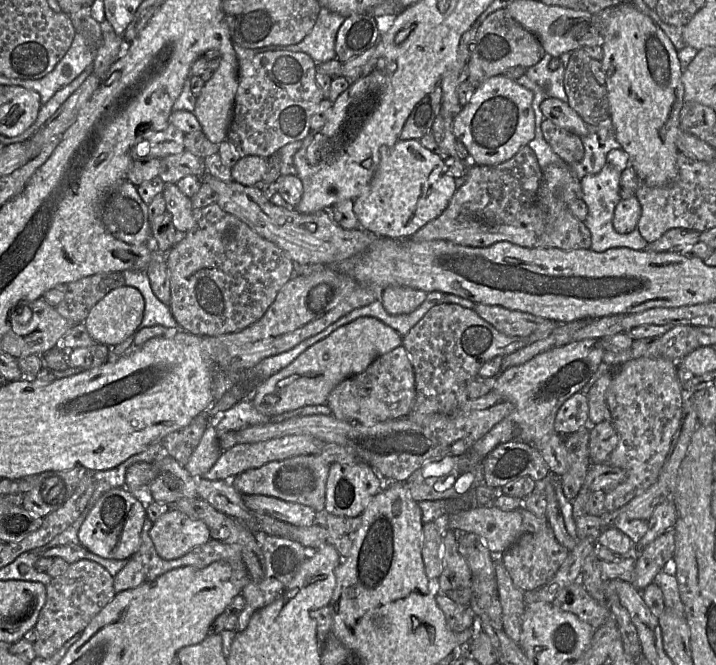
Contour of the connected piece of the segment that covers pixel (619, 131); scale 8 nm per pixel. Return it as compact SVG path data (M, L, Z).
M631 1L617 5L602 38L602 70L608 93L610 117L616 139L629 155L629 165L638 178L648 186L665 186L678 174L676 141L682 132L680 112L684 104L682 67L678 51L663 30L647 15L640 12Z

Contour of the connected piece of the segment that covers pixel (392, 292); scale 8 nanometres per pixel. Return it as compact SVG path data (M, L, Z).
M389 286L380 295L384 309L392 315L408 314L426 299L427 292L406 286Z

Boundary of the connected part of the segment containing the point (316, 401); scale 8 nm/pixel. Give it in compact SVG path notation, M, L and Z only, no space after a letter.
M359 317L309 347L284 369L258 381L249 398L259 412L268 416L326 404L330 392L341 381L365 371L378 356L390 352L402 342L403 337L379 319Z

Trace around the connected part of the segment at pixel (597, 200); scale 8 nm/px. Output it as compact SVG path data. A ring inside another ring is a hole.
M608 163L597 174L584 176L581 182L580 198L588 207L588 214L584 223L591 233L591 247L595 252L604 252L610 248L626 247L634 250L644 250L648 245L636 228L628 234L620 234L613 227L614 210L620 197L620 176L621 173Z

